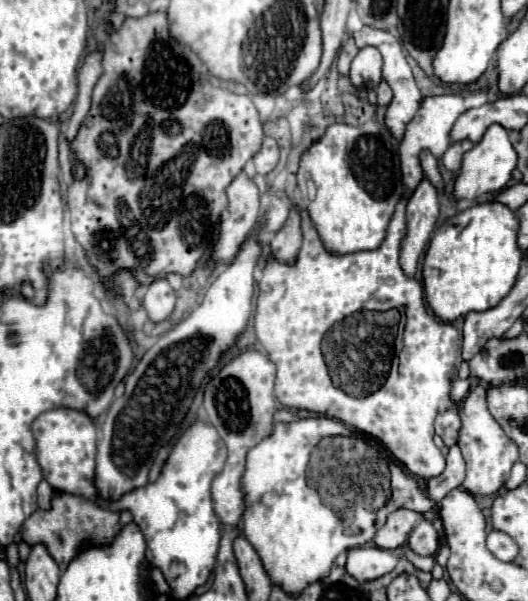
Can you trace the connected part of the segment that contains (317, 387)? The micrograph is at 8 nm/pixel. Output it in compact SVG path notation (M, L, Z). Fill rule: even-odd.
M459 95L425 97L417 115L407 123L405 137L399 147L405 191L389 221L387 235L377 249L347 255L327 251L317 229L313 227L313 221L309 219L309 213L301 209L303 245L297 253L297 259L295 263L281 263L273 259L273 255L267 259L263 277L259 281L255 309L257 339L267 351L269 359L277 365L277 399L285 407L307 409L325 417L339 419L345 425L351 425L357 431L379 439L395 455L395 459L399 459L413 475L423 479L435 477L445 469L445 457L433 443L433 419L439 413L457 407L457 403L449 399L455 363L459 379L461 365L467 365L469 375L470 367L469 362L461 359L462 341L457 329L451 323L443 323L431 317L423 301L421 283L403 275L399 267L399 243L405 235L407 199L423 179L419 153L423 149L445 151L449 147L449 131L463 111L465 105L463 97ZM377 303L387 303L383 307L389 309L409 305L409 309L401 309L409 311L409 315L403 316L402 326L399 326L394 345L395 357L391 365L393 371L389 371L385 387L381 387L381 391L373 391L373 395L365 395L365 399L353 399L353 395L345 395L345 391L333 387L325 359L321 359L321 339L333 323L345 319L355 311L375 311L377 307L381 307Z

